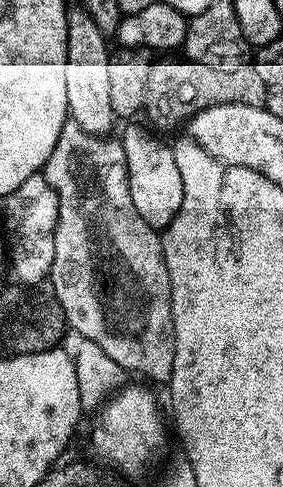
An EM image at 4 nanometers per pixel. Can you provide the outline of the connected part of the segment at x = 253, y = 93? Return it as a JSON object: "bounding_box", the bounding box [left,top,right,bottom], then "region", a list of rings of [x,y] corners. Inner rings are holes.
{"bounding_box":[144,58,267,129],"region":[[[188,58],[181,60],[158,59],[153,72],[147,78],[147,98],[144,115],[149,115],[148,123],[154,129],[177,128],[193,119],[195,114],[216,104],[246,104],[262,106],[267,98],[267,86],[255,70],[249,72],[212,72],[210,65]]]}

